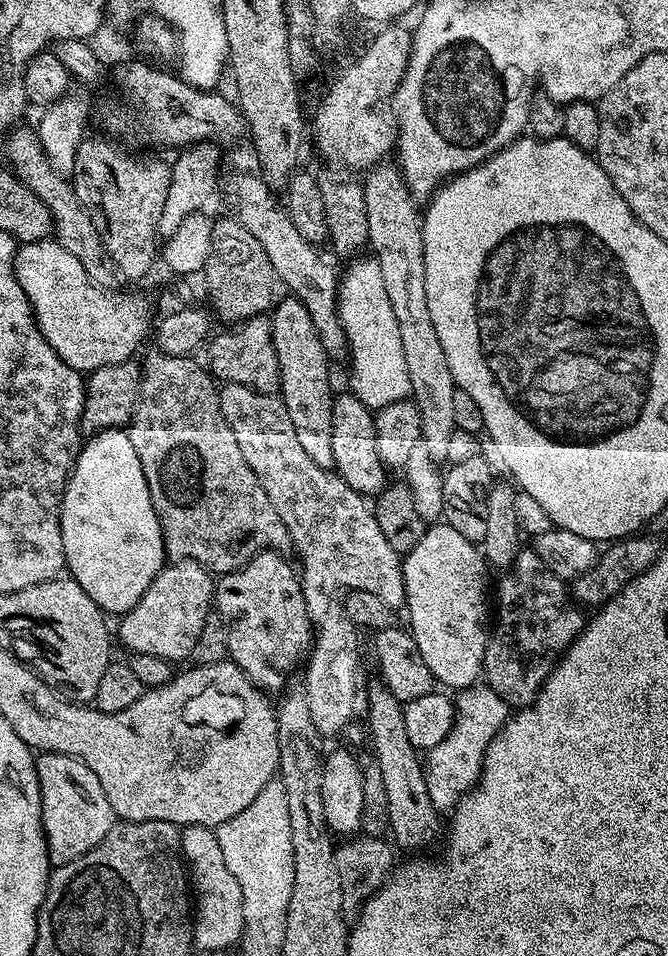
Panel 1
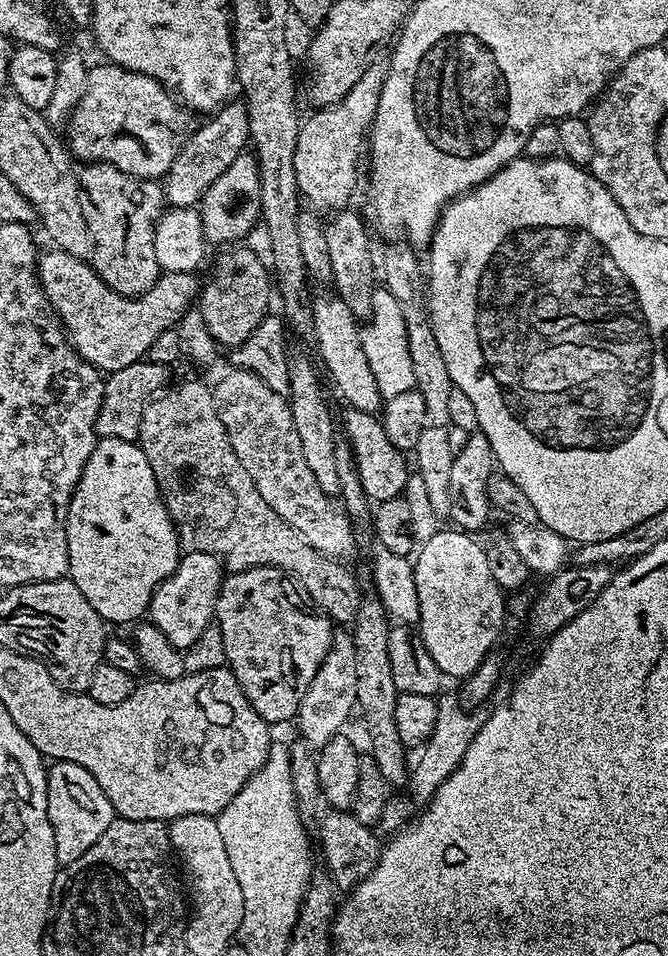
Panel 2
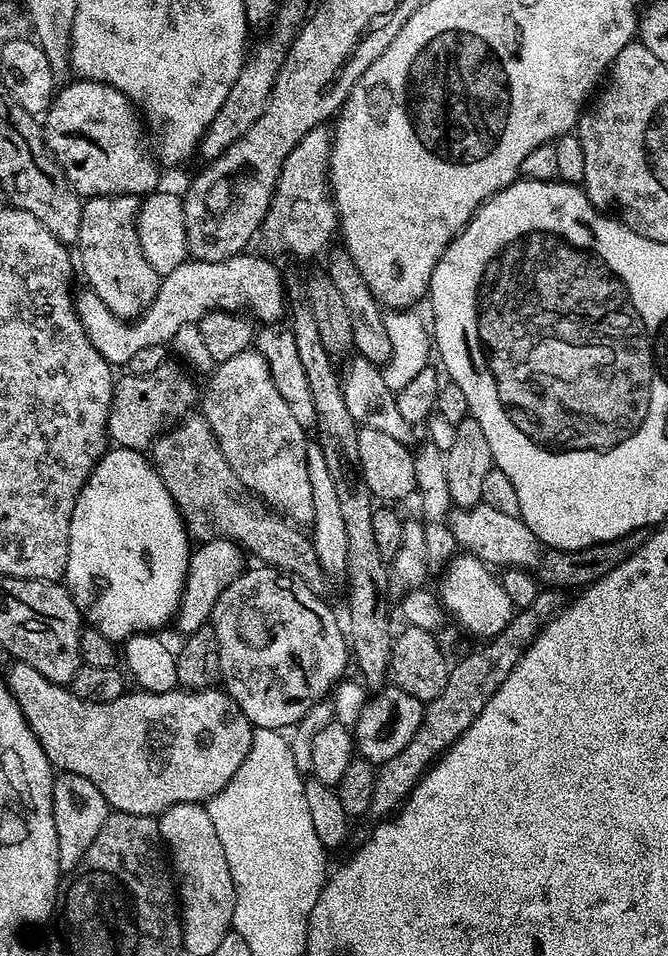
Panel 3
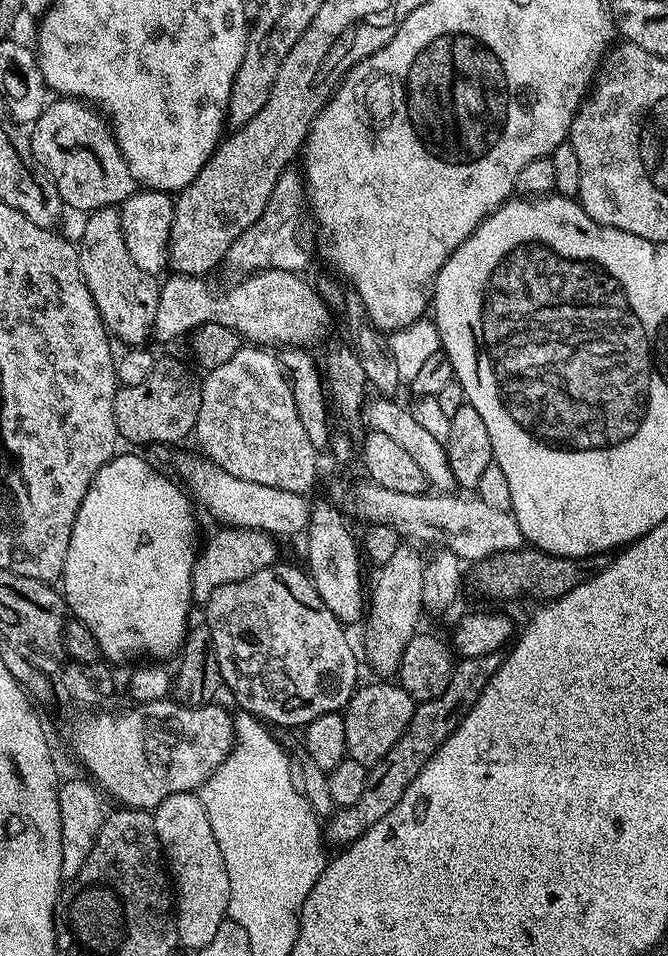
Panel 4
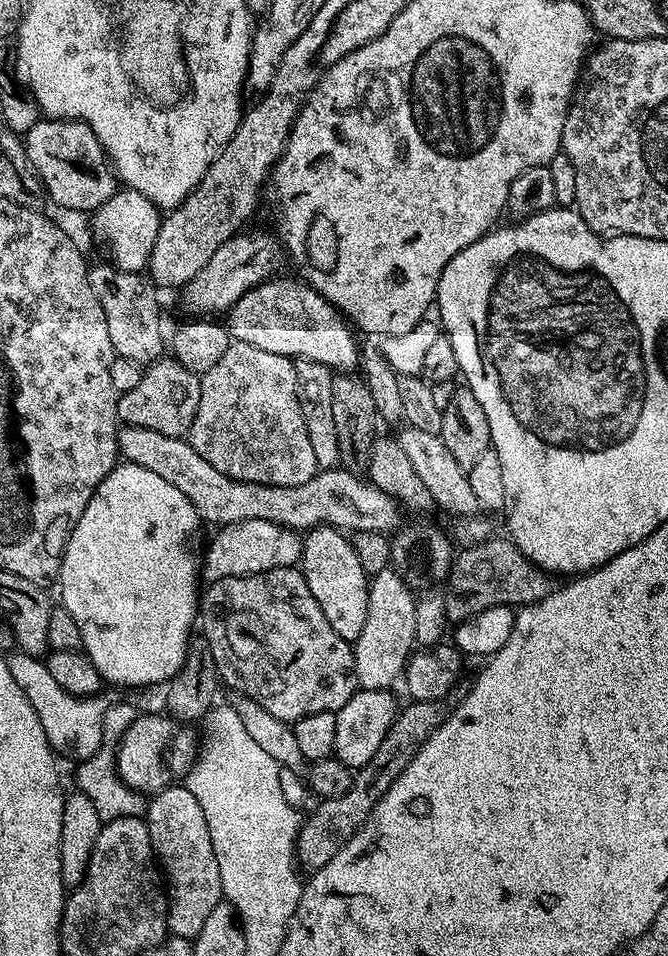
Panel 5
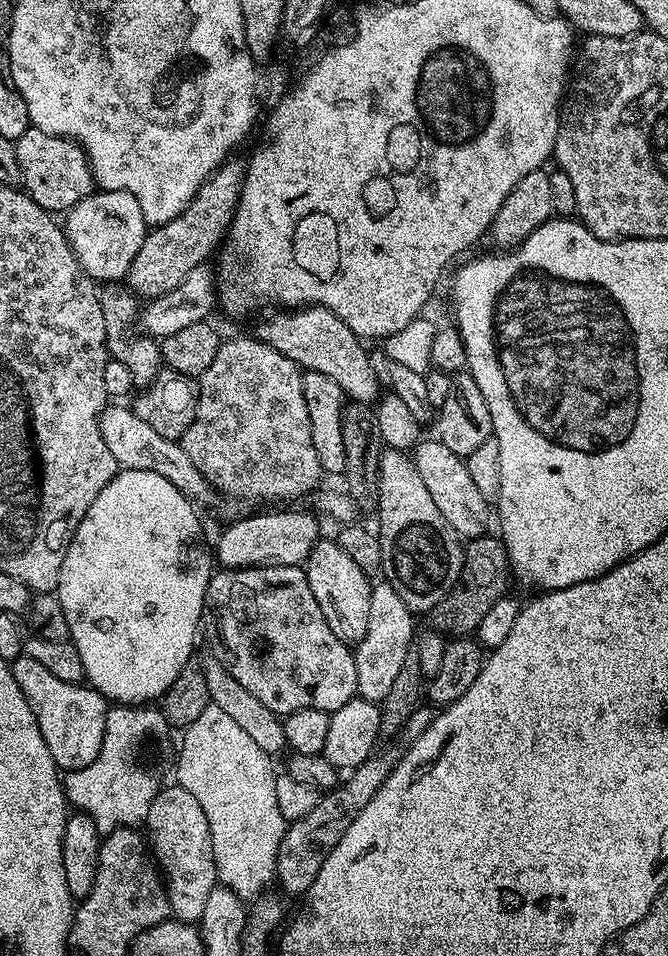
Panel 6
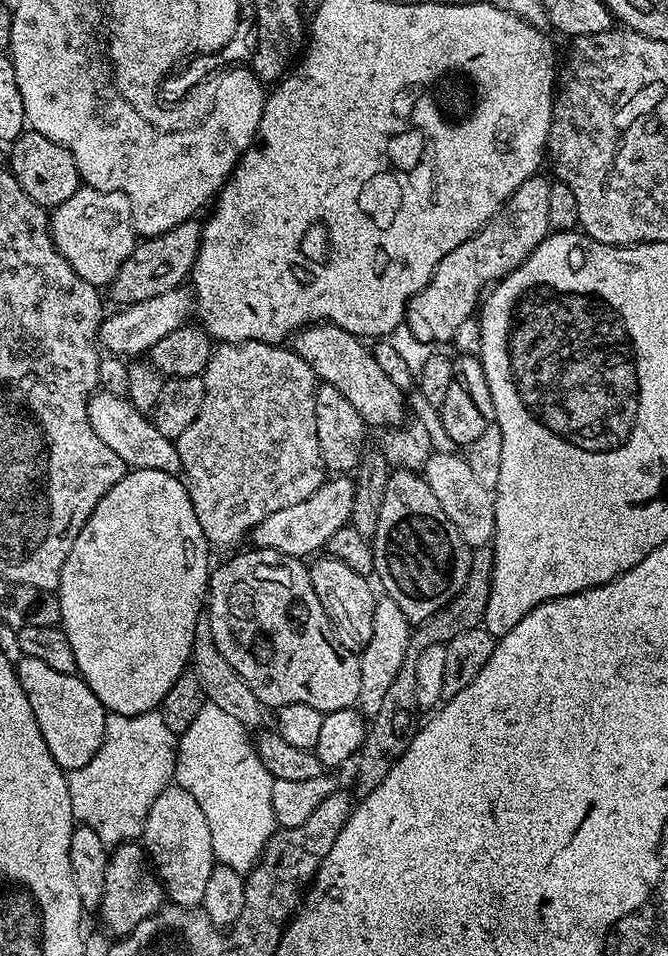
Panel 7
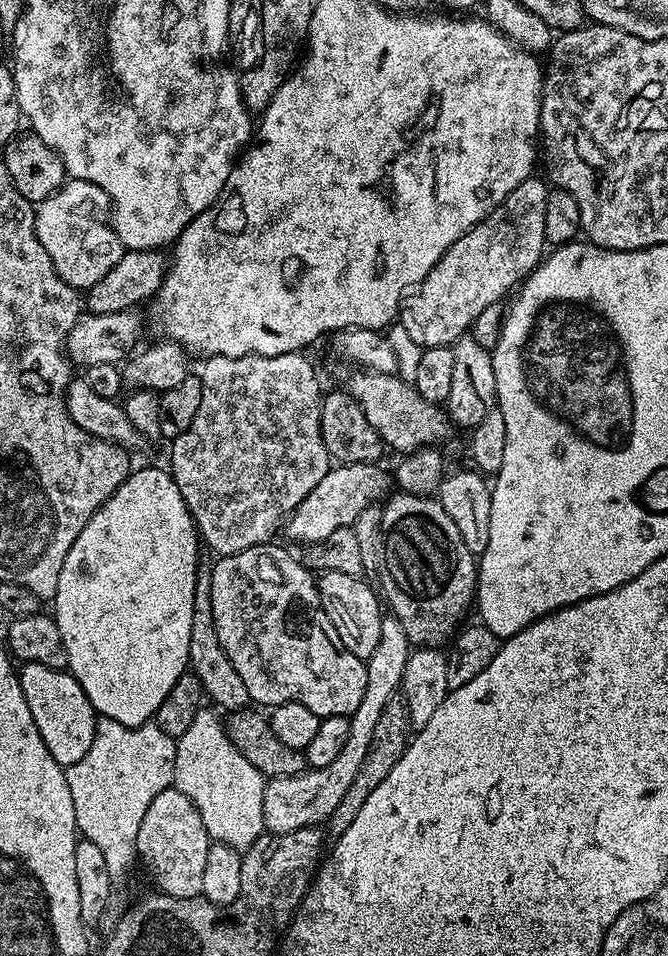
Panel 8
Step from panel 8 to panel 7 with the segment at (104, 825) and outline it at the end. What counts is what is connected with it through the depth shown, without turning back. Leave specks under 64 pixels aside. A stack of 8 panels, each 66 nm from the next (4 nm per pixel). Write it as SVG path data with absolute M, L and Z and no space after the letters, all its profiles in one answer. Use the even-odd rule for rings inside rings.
M159 711L137 716L109 714L98 754L94 754L86 766L67 773L73 817L83 827L94 830L106 845L139 841L144 834L146 814L150 806L154 806L154 798L173 783L177 743L177 733L162 722Z

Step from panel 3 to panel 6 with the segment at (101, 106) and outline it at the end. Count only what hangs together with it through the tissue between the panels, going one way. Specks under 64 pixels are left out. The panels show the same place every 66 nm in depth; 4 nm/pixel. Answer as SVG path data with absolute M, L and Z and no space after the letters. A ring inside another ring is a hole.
M30 126L26 134L22 134L22 138L14 143L23 191L34 202L38 202L38 206L53 214L64 214L75 204L82 202L82 198L92 195L92 167L83 146L76 141L67 140L65 136L46 134Z

